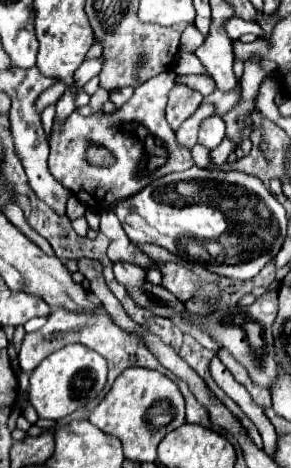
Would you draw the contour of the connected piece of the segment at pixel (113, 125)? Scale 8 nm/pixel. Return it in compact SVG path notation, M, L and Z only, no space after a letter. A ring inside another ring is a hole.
M167 71L145 81L115 113L101 111L101 105L108 100L109 92L99 88L91 97L93 115L83 117L73 111L65 121L55 121L49 139L51 175L85 205L93 209L109 209L113 203L117 203L117 199L135 195L137 191L141 191L141 187L147 187L155 179L195 165L191 151L177 143L173 129L165 123L165 103L173 87L173 75L173 71ZM89 145L107 147L113 153L115 163L107 167L91 165L85 155L85 149Z

